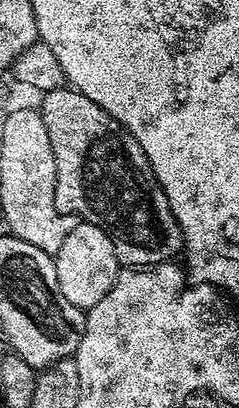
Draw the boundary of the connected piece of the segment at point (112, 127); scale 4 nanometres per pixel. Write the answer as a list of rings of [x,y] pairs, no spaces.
[[[61,87],[59,89],[48,90],[41,94],[40,99],[42,99],[40,112],[44,119],[44,128],[48,130],[48,143],[52,143],[52,155],[56,159],[56,191],[54,192],[56,211],[72,213],[75,218],[81,219],[88,224],[95,224],[96,227],[100,227],[102,231],[106,232],[115,248],[116,259],[118,260],[119,266],[149,267],[158,265],[162,261],[177,258],[177,253],[179,256],[180,250],[182,249],[182,232],[176,223],[176,219],[172,215],[172,211],[168,207],[168,199],[164,195],[164,191],[158,186],[156,175],[148,163],[148,155],[140,147],[140,143],[136,143],[134,136],[127,133],[126,130],[122,128],[121,123],[116,119],[112,119],[108,115],[108,111],[104,111],[104,107],[92,103],[92,99],[88,99],[88,95],[84,95],[75,89]]]

